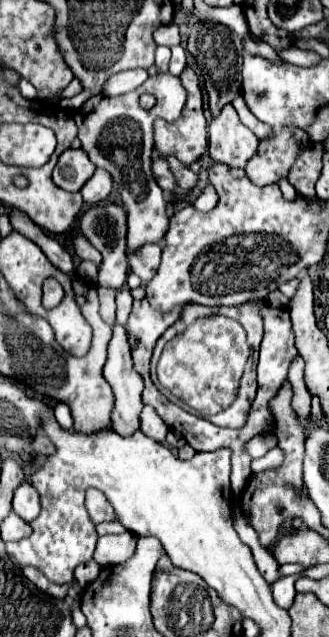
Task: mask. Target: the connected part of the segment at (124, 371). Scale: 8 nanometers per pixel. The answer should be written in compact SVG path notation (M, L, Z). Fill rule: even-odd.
M114 324L112 330L114 330L114 334L112 334L112 340L108 346L108 362L104 366L104 378L112 386L114 400L116 400L116 406L112 412L112 424L120 436L132 436L134 432L140 430L140 410L144 406L140 400L140 394L142 394L144 382L142 382L140 374L136 374L136 370L132 370L132 358L130 358L130 346L126 342L126 330L120 324Z

